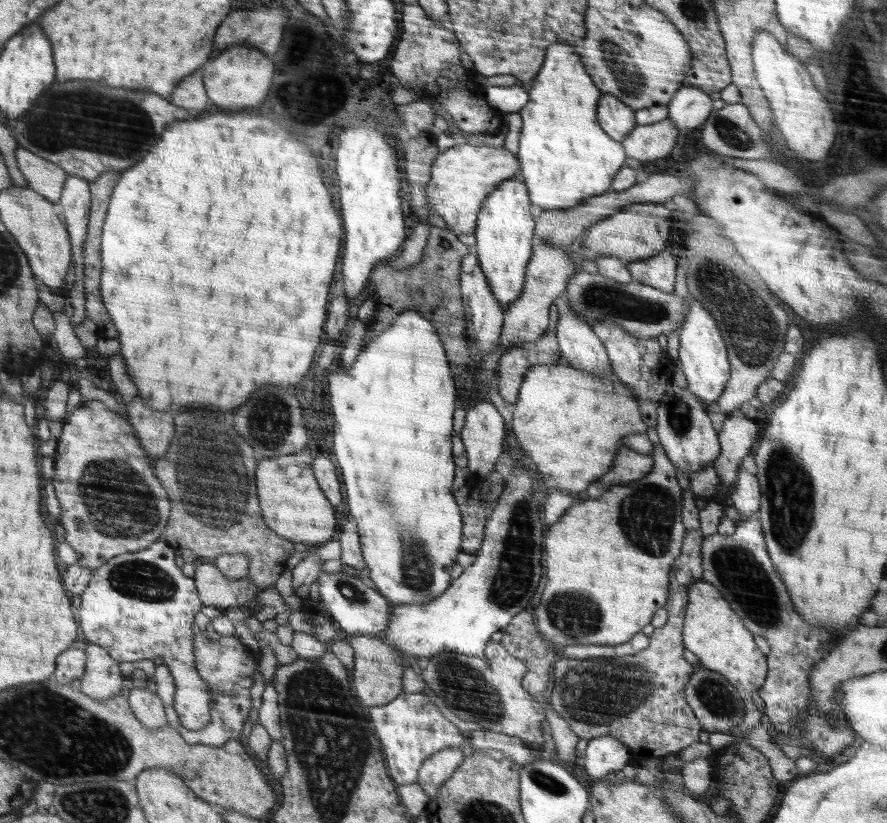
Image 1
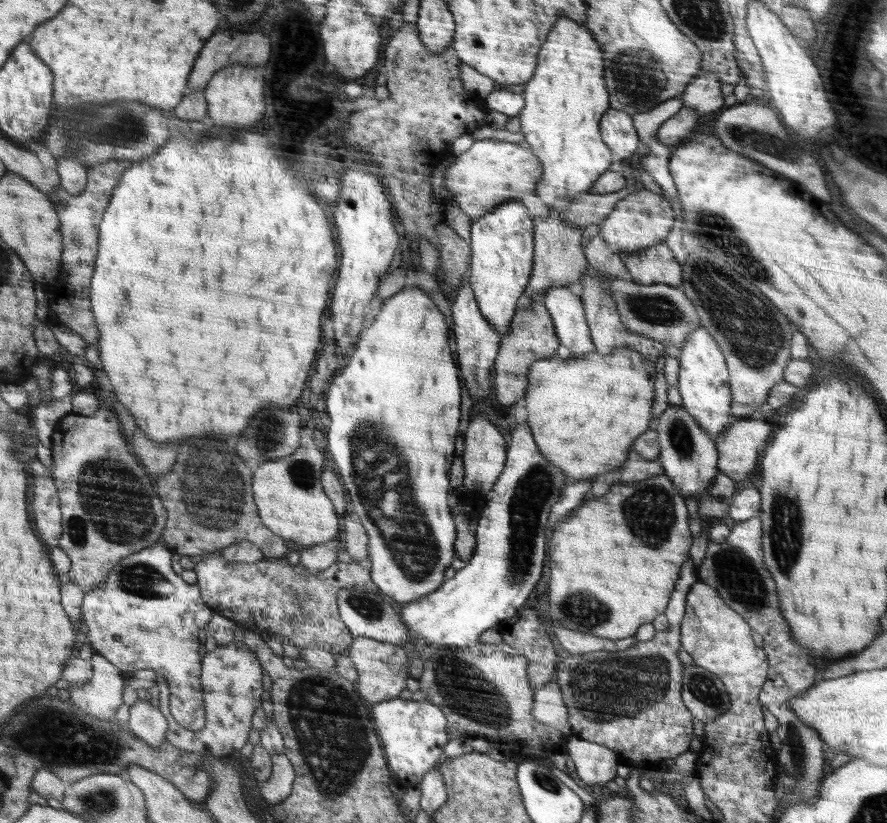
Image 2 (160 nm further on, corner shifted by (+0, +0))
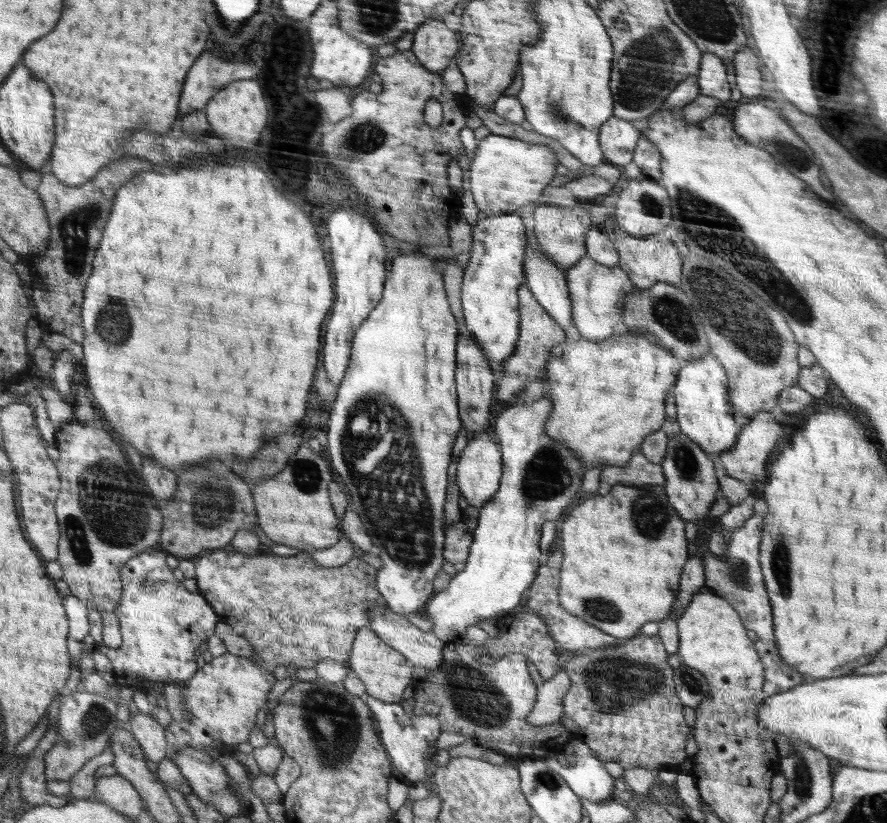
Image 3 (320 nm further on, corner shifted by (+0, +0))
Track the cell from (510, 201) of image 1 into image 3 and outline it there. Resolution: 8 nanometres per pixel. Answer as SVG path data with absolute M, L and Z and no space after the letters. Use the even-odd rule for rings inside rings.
M515 212L500 216L481 216L472 228L472 249L470 260L462 279L460 310L465 327L471 337L479 343L490 366L501 366L516 349L518 338L518 298L516 290L524 282L524 262L527 262L526 226Z

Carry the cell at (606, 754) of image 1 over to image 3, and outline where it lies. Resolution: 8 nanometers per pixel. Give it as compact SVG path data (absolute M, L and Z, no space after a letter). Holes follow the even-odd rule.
M572 738L569 744L574 750L576 762L560 772L568 778L567 786L586 800L601 802L612 799L615 779L604 769L598 754L580 738Z

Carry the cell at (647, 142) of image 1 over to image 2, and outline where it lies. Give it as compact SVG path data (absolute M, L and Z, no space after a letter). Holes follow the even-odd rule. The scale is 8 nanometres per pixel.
M682 107L672 118L669 118L660 128L656 134L656 138L666 146L678 145L678 143L686 138L692 128L696 126L699 116L695 110L690 107Z

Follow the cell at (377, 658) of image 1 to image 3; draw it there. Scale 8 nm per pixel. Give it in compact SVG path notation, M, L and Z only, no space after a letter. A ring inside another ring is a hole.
M363 627L356 633L354 648L346 664L364 683L366 694L384 702L398 702L412 678L413 664L395 647L384 642L370 627Z

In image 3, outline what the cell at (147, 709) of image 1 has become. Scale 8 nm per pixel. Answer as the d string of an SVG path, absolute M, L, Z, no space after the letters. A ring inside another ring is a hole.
M138 712L130 718L127 727L148 760L159 763L168 757L171 747L165 740L165 728L152 716Z

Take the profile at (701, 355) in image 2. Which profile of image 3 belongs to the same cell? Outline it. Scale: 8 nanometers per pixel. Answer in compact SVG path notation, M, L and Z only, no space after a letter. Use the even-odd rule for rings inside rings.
M709 352L696 360L688 360L676 381L674 404L680 432L695 442L706 454L721 454L734 448L741 425L733 417L736 411L728 394L728 376L724 367Z

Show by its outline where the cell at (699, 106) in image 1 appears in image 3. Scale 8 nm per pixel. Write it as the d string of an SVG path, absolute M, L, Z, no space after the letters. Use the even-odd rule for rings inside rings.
M703 53L697 77L702 95L711 96L721 103L730 100L731 88L726 79L726 67L720 57Z

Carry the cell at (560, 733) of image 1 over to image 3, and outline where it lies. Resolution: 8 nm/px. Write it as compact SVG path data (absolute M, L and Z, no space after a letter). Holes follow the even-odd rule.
M563 668L552 678L545 680L539 686L539 698L535 709L527 717L528 724L544 726L544 724L560 723L564 715L564 700L570 688L571 678Z

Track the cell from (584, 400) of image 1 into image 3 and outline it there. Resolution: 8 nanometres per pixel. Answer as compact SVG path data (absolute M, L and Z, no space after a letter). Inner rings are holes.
M626 334L601 341L581 338L567 343L563 354L554 357L545 370L546 381L551 382L545 396L553 402L545 431L572 446L588 468L592 464L598 468L624 465L644 438L662 426L666 392L675 386L678 370L680 364L674 353L645 337Z

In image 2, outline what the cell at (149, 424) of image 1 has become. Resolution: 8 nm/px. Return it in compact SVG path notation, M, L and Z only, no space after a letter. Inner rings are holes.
M140 430L134 432L133 440L136 456L140 458L140 462L144 462L144 466L148 466L148 474L158 476L158 474L168 474L172 470L176 454L178 454L176 444L168 444L168 446L160 448L160 446L152 444Z

